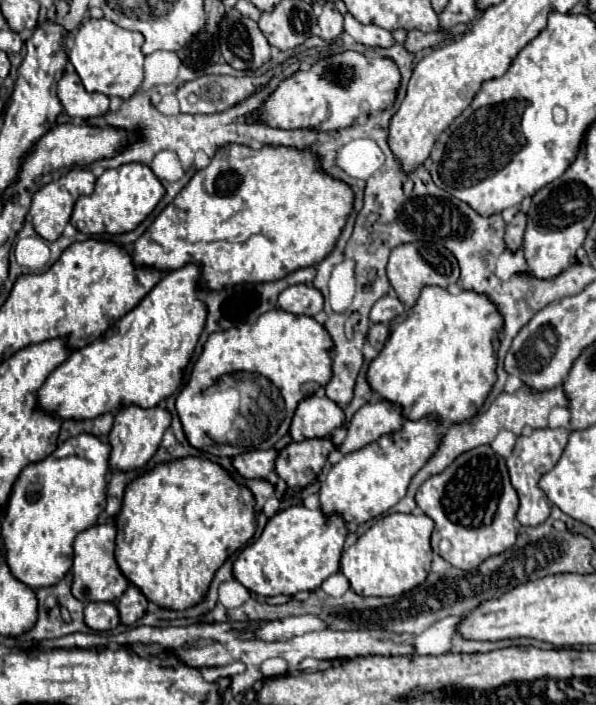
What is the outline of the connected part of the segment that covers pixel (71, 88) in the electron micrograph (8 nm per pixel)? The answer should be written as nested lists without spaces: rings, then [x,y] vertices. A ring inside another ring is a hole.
[[[67,72],[61,78],[59,100],[71,118],[95,118],[109,110],[109,98],[99,92],[87,92],[75,72]]]

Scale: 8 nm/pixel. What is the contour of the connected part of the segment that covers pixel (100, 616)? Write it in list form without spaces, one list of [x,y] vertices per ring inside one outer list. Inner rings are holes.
[[[91,602],[85,606],[85,624],[95,632],[113,630],[119,624],[117,608],[111,602]]]

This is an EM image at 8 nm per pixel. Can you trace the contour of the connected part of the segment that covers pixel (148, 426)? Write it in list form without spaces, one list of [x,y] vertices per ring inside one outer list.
[[[127,406],[115,414],[115,424],[107,436],[107,442],[111,446],[111,456],[109,456],[109,468],[119,470],[119,472],[131,472],[143,468],[151,456],[157,452],[159,442],[163,432],[171,424],[171,414],[163,406],[155,408],[137,408],[137,406]]]

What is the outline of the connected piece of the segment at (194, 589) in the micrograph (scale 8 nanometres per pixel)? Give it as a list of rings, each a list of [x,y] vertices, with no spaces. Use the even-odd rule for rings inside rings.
[[[181,458],[181,460],[173,460],[173,462],[167,462],[167,464],[159,464],[157,468],[153,468],[151,472],[135,478],[129,486],[127,486],[127,492],[123,496],[123,508],[117,516],[117,542],[115,542],[115,560],[119,564],[119,570],[123,572],[123,576],[131,582],[131,584],[137,584],[141,588],[141,592],[145,594],[147,600],[151,600],[153,604],[157,606],[163,606],[163,608],[169,608],[169,610],[187,610],[187,608],[193,608],[197,606],[199,602],[205,600],[207,596],[207,590],[209,590],[209,584],[215,576],[215,572],[221,568],[221,564],[231,556],[235,554],[239,548],[247,546],[247,542],[253,538],[255,534],[255,500],[253,500],[253,494],[249,488],[245,486],[239,486],[221,466],[205,460],[205,458]]]

